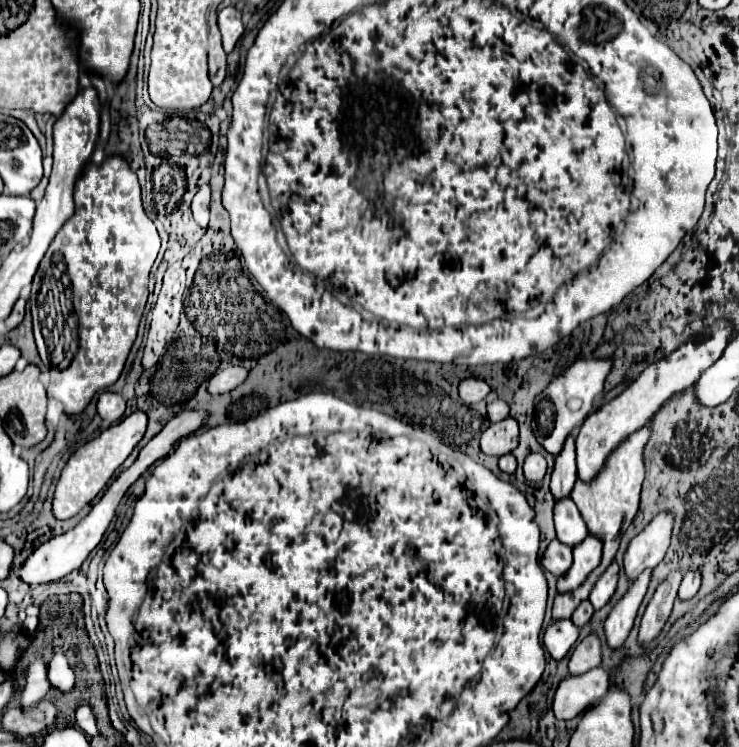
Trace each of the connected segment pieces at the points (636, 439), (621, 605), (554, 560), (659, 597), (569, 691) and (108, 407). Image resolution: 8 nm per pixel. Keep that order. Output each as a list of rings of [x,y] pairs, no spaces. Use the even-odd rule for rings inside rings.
[[[647,423],[643,429],[639,429],[637,433],[633,433],[631,437],[627,437],[609,457],[605,469],[597,475],[597,479],[593,479],[591,483],[581,483],[577,479],[575,487],[573,487],[573,495],[571,499],[575,501],[575,505],[581,511],[581,517],[585,519],[585,525],[589,529],[591,535],[601,535],[601,543],[603,543],[603,559],[601,565],[587,577],[587,581],[571,593],[565,595],[557,595],[555,597],[555,605],[553,605],[553,621],[557,619],[571,619],[573,611],[579,607],[581,601],[585,601],[591,593],[591,589],[595,587],[599,575],[605,573],[605,567],[609,567],[609,563],[615,561],[615,553],[619,549],[621,543],[621,535],[625,533],[625,529],[631,525],[633,517],[639,511],[639,493],[641,493],[641,483],[645,477],[645,467],[643,467],[643,447],[649,439],[651,433],[651,423]]]
[[[643,571],[639,575],[639,579],[633,585],[629,585],[629,591],[625,593],[625,597],[609,613],[609,617],[605,621],[605,637],[607,637],[607,645],[611,649],[623,647],[629,631],[633,629],[633,621],[637,617],[637,609],[647,591],[649,579],[651,579],[651,571]]]
[[[553,539],[549,543],[549,547],[547,547],[547,551],[543,553],[543,559],[541,559],[541,565],[549,573],[553,573],[555,577],[565,575],[565,571],[569,571],[571,563],[573,563],[573,549],[559,543],[557,539]]]
[[[671,573],[655,591],[655,595],[651,597],[645,615],[641,619],[641,627],[639,627],[639,645],[643,649],[651,647],[657,637],[663,633],[663,627],[671,615],[675,597],[677,597],[677,589],[681,585],[681,573]]]
[[[595,667],[593,671],[587,671],[583,675],[577,675],[577,677],[571,675],[571,677],[563,679],[553,697],[555,719],[559,719],[559,721],[575,719],[577,715],[585,713],[589,707],[595,707],[595,703],[599,703],[603,699],[603,695],[607,695],[607,691],[609,691],[609,673],[603,667]]]
[[[101,393],[97,401],[97,413],[109,425],[117,423],[125,413],[125,401],[115,393]]]

